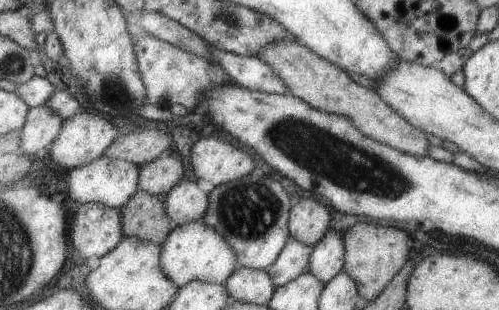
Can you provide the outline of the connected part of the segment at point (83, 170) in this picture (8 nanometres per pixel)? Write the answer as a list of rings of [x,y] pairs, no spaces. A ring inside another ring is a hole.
[[[104,154],[85,166],[70,169],[69,178],[67,178],[69,198],[73,198],[81,204],[101,203],[119,210],[139,190],[139,173],[140,166],[135,163],[123,159],[112,159]]]

